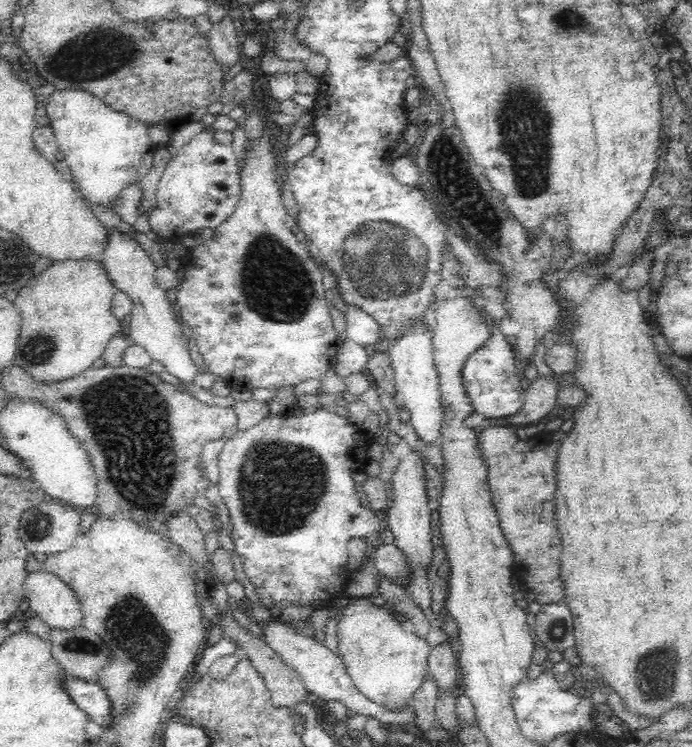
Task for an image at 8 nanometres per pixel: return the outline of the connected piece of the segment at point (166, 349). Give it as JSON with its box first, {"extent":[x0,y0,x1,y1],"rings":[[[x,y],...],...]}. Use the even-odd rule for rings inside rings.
{"extent":[100,227,198,384],"rings":[[[105,227],[106,244],[101,252],[100,261],[108,273],[111,282],[121,292],[126,292],[132,299],[133,309],[130,316],[129,335],[134,344],[148,351],[151,360],[162,364],[162,368],[174,376],[176,380],[190,384],[198,378],[198,366],[192,361],[187,339],[182,334],[181,325],[176,322],[175,315],[165,295],[165,291],[156,285],[154,273],[156,264],[140,247],[140,243],[132,238],[132,233],[122,232],[118,228]]]}

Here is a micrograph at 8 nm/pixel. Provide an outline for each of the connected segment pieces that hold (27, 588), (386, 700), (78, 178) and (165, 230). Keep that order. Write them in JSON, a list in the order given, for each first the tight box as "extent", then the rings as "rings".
[{"extent":[22,567,83,630],"rings":[[[43,567],[26,573],[22,588],[29,607],[36,617],[51,628],[70,630],[83,626],[83,617],[75,592],[57,574]]]},{"extent":[337,599,432,707],"rings":[[[366,599],[350,602],[337,617],[338,652],[356,688],[372,701],[389,707],[411,702],[412,693],[427,672],[427,656],[432,648],[416,634],[406,632],[387,609]]]},{"extent":[46,89,158,209],"rings":[[[51,89],[46,116],[50,118],[56,145],[70,168],[71,182],[86,204],[111,209],[111,200],[124,183],[143,178],[149,172],[158,145],[150,140],[145,124],[115,111],[89,90]]]},{"extent":[148,131,239,239],"rings":[[[201,131],[166,165],[157,186],[156,208],[148,218],[152,232],[172,239],[199,228],[215,229],[233,213],[239,193],[238,160],[231,146],[216,142],[214,134]]]}]

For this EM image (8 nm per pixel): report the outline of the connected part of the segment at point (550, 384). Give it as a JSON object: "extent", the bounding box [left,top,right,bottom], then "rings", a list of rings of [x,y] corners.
{"extent":[508,376,561,426],"rings":[[[540,376],[530,381],[524,392],[522,408],[508,418],[511,426],[530,425],[552,412],[556,399],[560,396],[561,376]]]}

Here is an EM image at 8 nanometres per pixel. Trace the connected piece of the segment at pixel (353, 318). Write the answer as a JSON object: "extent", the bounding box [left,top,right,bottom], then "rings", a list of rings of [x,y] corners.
{"extent":[342,302,381,346],"rings":[[[346,302],[342,308],[342,316],[346,320],[346,332],[350,340],[362,346],[378,342],[381,328],[370,313],[354,303]]]}

